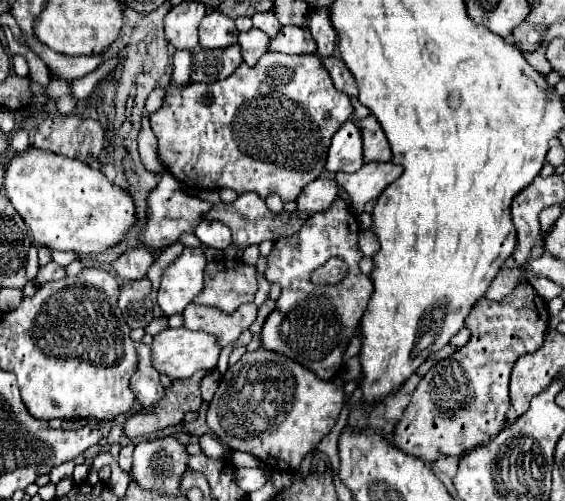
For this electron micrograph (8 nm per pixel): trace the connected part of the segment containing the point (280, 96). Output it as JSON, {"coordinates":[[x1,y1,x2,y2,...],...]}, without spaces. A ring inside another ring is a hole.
{"coordinates":[[267,51,255,67,247,67,245,63,239,65,239,69,229,75,223,81,215,81,215,83,187,83,183,87,167,87,165,91,165,99,159,111,155,111,151,115,151,129,157,135,159,141,159,157,163,161,163,165,167,167,167,171,183,185,191,187,191,189,223,189,229,187,233,191,247,193,247,191,255,191,259,197,267,197,269,193,277,193,283,201,295,201,299,197,299,193,303,191,303,187,307,183,311,183,313,179,319,177,319,173,325,167,325,157,331,145,331,137,339,131,339,127,353,115,353,105,349,101,349,95,345,95,343,91,337,91,333,87,333,81,329,79,329,73,325,71,323,63,319,61,317,55,285,55,285,53,271,53]]}

